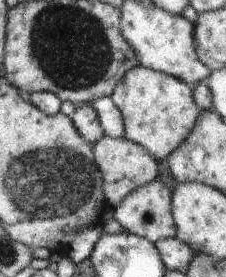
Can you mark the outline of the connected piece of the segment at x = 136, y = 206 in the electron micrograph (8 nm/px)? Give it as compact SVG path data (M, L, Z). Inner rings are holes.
M159 180L149 182L134 190L125 200L121 200L113 209L114 219L121 224L129 234L147 238L155 244L160 240L173 238L177 234L174 218L171 212L171 193Z

